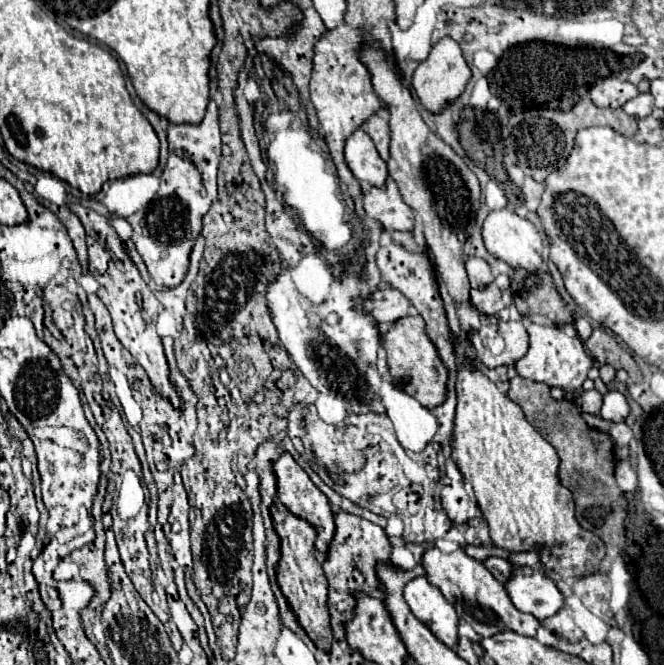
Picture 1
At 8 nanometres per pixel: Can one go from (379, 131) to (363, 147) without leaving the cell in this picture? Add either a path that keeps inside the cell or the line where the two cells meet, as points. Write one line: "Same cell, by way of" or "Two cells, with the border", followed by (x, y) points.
Two cells, with the border (362, 125), (370, 139), (374, 142), (380, 157), (383, 159)

